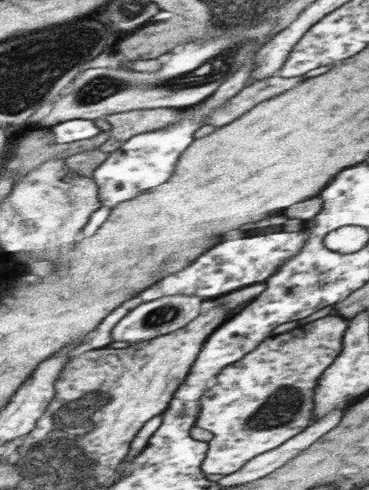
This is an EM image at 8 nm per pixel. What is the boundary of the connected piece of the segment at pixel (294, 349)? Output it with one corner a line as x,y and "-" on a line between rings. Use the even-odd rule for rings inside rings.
338,314
326,316
292,332
268,338
268,342
264,342
260,350
252,350
252,354
248,354
244,362
229,365
224,369
224,374
216,376
204,397
200,398
202,412
197,422
199,428
214,434
207,442
210,448
207,450
206,460
203,461
202,469
206,474
232,474
255,456
274,450
292,436
300,434
310,424
314,408
312,406
314,388
317,388
318,378
324,370
332,365
336,356
340,355
342,336
344,330
348,328
348,321
338,318

